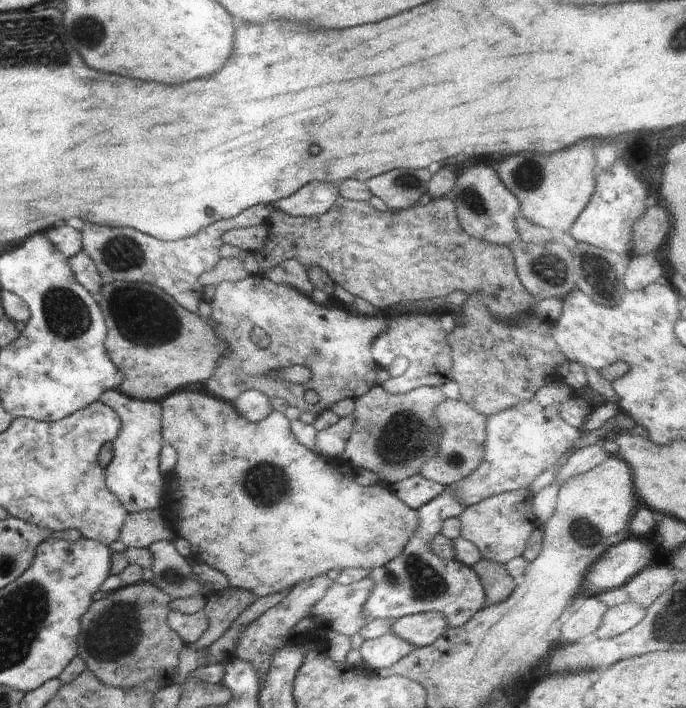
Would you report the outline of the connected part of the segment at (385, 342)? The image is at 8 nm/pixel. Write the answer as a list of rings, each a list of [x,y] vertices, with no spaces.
[[[394,314],[388,318],[388,328],[378,334],[376,342],[372,342],[372,358],[380,362],[380,366],[392,366],[392,358],[408,358],[410,366],[400,378],[390,378],[383,382],[382,388],[390,394],[406,394],[412,388],[437,387],[448,380],[453,380],[454,360],[450,354],[449,340],[440,328],[440,318],[436,314]]]

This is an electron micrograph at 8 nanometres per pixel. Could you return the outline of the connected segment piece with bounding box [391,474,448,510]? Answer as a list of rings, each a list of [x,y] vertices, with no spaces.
[[[420,474],[412,475],[391,486],[394,494],[414,510],[424,506],[447,488],[442,483],[428,480]]]

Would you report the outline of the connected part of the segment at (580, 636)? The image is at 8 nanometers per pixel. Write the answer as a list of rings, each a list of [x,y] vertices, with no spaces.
[[[586,598],[572,606],[572,616],[562,626],[562,640],[576,642],[592,638],[593,632],[601,625],[607,606],[597,598]]]

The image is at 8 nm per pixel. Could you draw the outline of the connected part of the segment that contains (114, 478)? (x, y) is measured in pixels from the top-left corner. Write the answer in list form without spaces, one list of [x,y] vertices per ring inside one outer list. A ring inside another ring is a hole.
[[[108,390],[100,396],[100,402],[113,408],[121,420],[118,436],[112,441],[113,457],[105,468],[105,483],[120,499],[128,513],[160,509],[166,479],[159,467],[159,456],[163,447],[161,434],[162,409],[160,402],[153,400],[130,400],[130,396]]]

